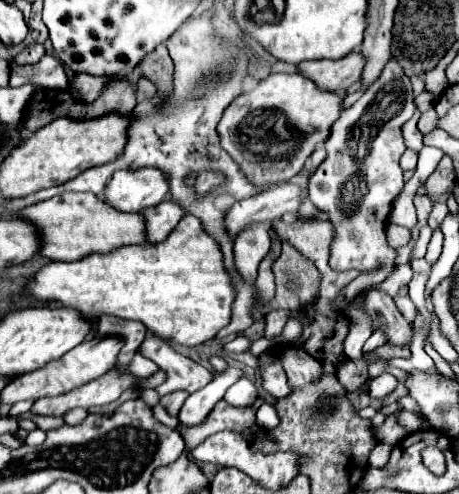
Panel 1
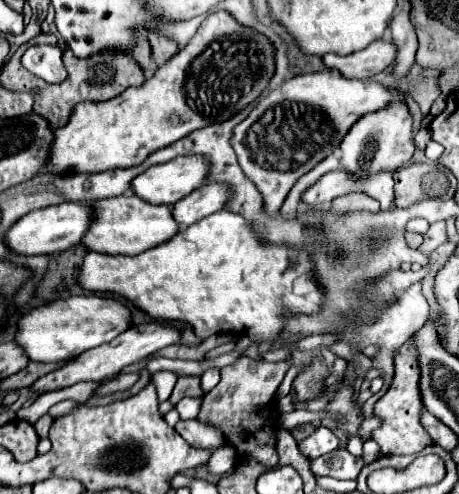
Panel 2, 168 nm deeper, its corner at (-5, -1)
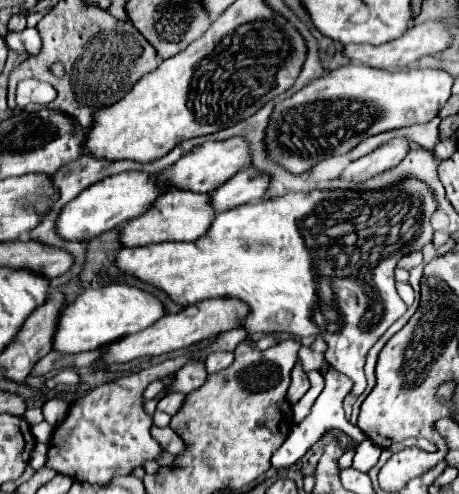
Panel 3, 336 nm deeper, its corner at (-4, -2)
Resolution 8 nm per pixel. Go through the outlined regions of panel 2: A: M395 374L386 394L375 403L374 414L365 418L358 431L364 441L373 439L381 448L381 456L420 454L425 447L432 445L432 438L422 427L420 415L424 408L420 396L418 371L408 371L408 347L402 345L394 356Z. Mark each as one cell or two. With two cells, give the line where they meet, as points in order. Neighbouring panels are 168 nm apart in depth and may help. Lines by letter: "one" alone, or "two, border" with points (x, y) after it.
A: two, border (373, 416), (378, 416), (382, 421), (370, 433), (371, 438)

